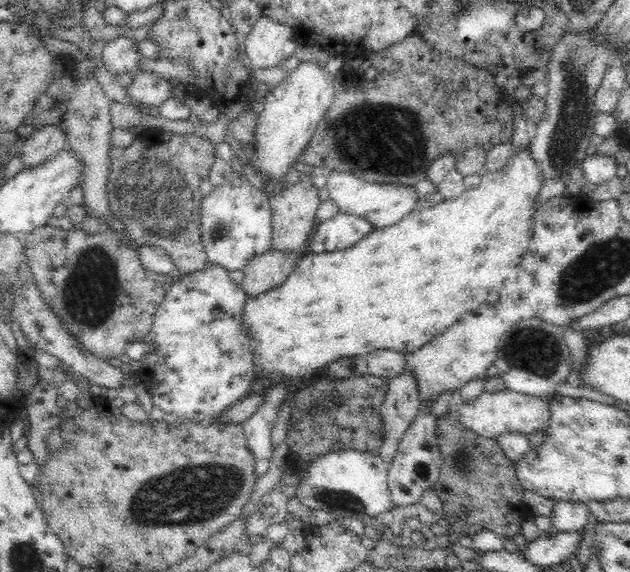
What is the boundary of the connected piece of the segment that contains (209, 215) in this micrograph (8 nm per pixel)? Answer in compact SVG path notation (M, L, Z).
M232 178L222 187L216 187L201 202L201 239L207 254L207 262L219 264L229 271L242 270L250 258L272 248L272 215L268 196L256 189L246 178Z

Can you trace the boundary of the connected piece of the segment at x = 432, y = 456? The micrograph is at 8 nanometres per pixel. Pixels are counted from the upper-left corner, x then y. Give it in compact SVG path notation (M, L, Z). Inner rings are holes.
M434 398L422 400L420 410L416 418L410 424L408 430L397 447L397 452L392 464L388 467L387 482L392 503L399 506L407 506L420 502L427 489L434 489L436 481L440 477L442 468L442 454L438 445L438 419L431 412L431 404Z

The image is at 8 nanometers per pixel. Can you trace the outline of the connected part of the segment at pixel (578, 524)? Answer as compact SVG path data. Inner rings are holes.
M560 500L555 502L554 512L549 519L558 532L574 532L582 530L590 516L592 515L584 502Z

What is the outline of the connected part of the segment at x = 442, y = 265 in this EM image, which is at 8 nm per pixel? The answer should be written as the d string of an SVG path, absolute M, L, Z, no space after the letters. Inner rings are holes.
M527 147L515 155L513 154L509 163L503 169L496 172L486 171L481 174L480 184L476 188L465 189L458 198L449 201L443 200L434 206L419 211L414 210L393 226L373 229L350 248L334 252L305 253L299 258L294 270L286 276L286 280L282 284L278 284L276 288L268 290L264 294L246 296L246 302L244 302L244 308L242 308L242 327L246 329L250 339L256 340L256 344L252 346L252 369L254 369L255 378L256 370L258 370L268 380L282 382L282 380L312 374L312 372L324 368L326 364L330 364L330 362L339 358L367 355L369 352L378 349L390 349L410 354L423 347L424 344L438 336L440 332L456 324L466 312L470 312L472 308L486 302L488 290L497 291L501 284L504 284L504 280L510 276L512 268L520 262L520 256L528 248L528 240L532 238L533 223L531 221L532 214L535 213L532 211L532 202L534 202L536 194L540 192L542 184L540 169L534 165L534 161L530 157L530 149Z

